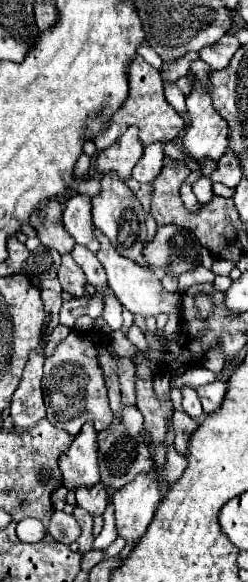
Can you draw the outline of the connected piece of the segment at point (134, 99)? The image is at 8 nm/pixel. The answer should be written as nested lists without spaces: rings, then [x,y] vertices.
[[[139,55],[133,59],[133,63],[129,67],[129,97],[121,105],[121,109],[113,115],[113,119],[109,121],[107,131],[95,137],[94,142],[97,151],[111,147],[119,139],[119,135],[131,125],[135,125],[139,129],[139,139],[141,139],[143,145],[149,145],[149,143],[155,143],[155,141],[173,141],[175,137],[181,135],[181,131],[185,127],[183,117],[165,101],[159,71],[155,67],[151,67]]]

